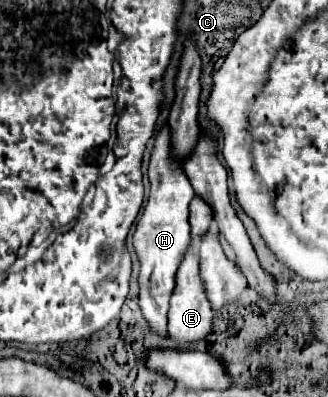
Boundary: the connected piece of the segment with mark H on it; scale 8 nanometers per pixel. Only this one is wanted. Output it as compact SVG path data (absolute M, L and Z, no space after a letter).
M164 127L158 137L154 151L150 155L150 167L148 167L148 179L150 179L150 195L148 203L142 211L142 217L138 219L136 231L132 235L132 245L140 261L140 275L138 275L138 305L140 311L150 327L152 333L166 337L166 315L168 315L168 303L174 293L176 285L176 273L182 263L182 257L186 255L188 247L192 245L190 239L190 225L188 225L188 205L194 197L194 191L190 187L190 181L186 179L186 173L182 171L182 165L174 163L170 159L170 131Z

